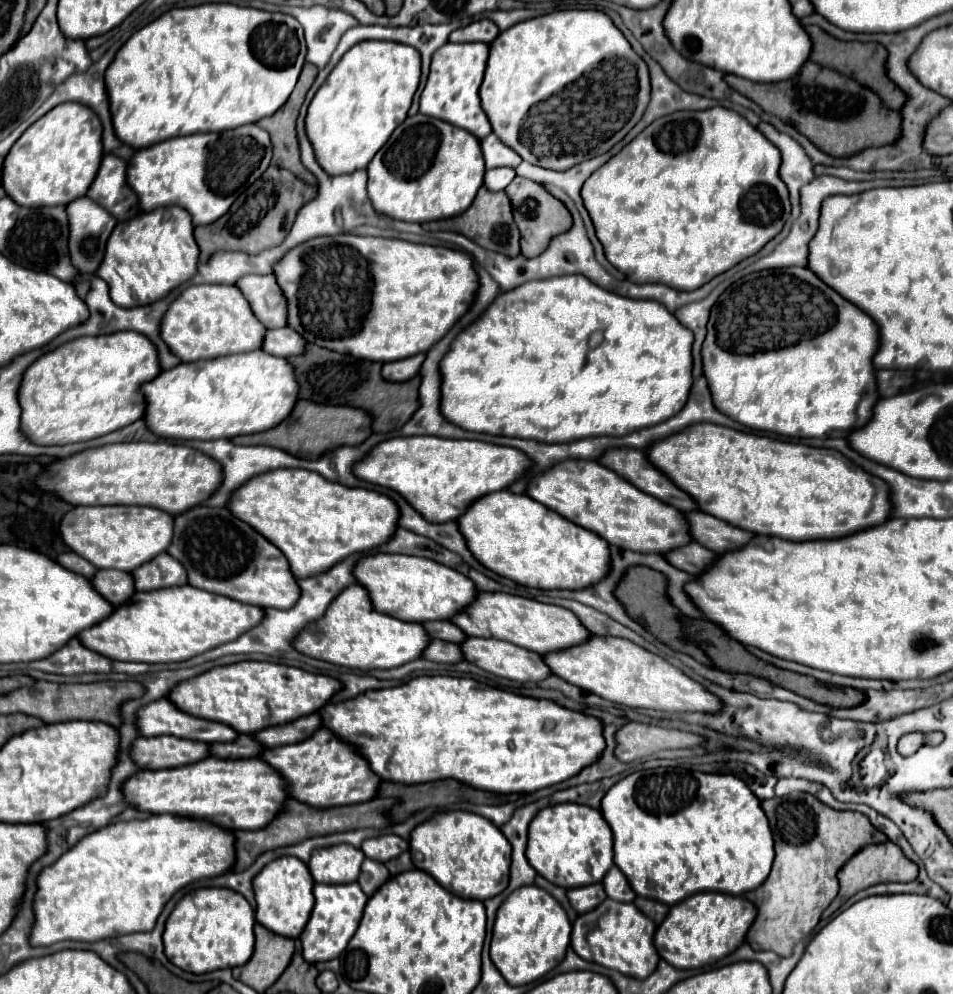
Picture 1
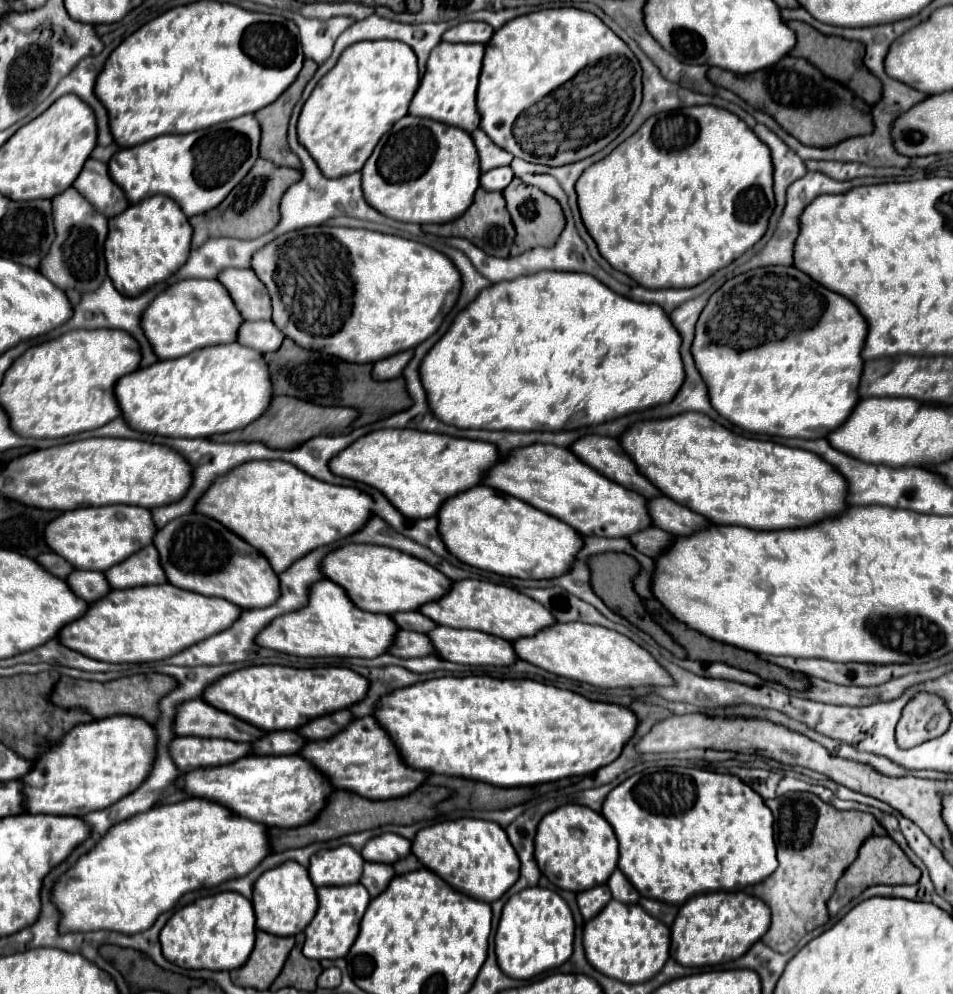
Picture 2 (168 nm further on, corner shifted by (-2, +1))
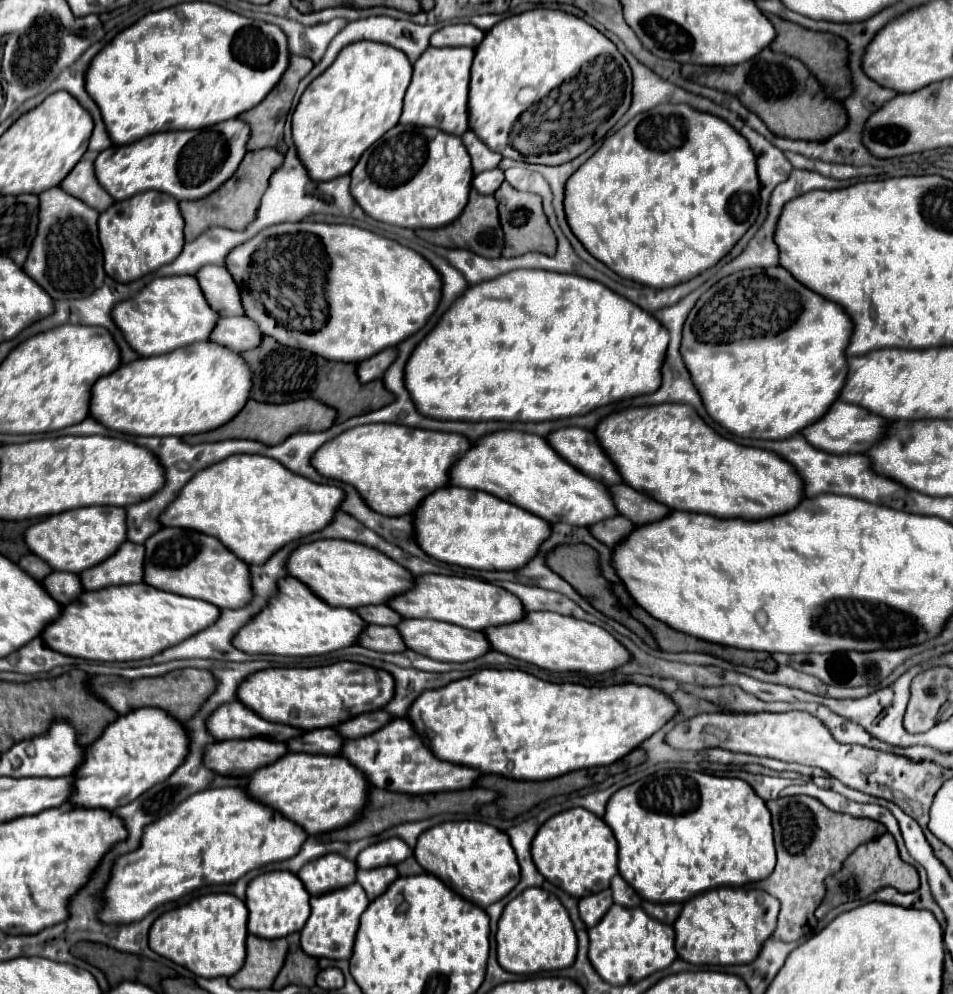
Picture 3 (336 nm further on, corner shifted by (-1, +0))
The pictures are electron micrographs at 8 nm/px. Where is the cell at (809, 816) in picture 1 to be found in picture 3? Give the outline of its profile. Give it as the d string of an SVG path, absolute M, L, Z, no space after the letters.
M788 796L766 802L772 814L774 842L778 852L778 864L774 872L762 882L750 884L748 888L762 888L780 900L778 926L772 940L796 942L802 936L812 934L818 920L814 910L826 894L824 880L842 868L842 862L864 842L880 838L886 828L870 818L854 818L828 810L822 802L812 796Z

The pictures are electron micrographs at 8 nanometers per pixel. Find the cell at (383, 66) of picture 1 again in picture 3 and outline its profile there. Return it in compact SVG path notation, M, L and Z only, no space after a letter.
M354 42L348 44L334 64L320 74L302 94L292 114L292 136L302 164L310 170L314 180L332 180L352 172L362 152L372 146L386 130L398 124L402 114L402 98L412 80L412 64L406 54L394 46L382 42Z

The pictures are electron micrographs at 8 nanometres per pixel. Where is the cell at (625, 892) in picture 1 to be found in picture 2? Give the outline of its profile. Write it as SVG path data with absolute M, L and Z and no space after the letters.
M615 869L615 873L613 873L611 879L607 881L607 885L609 885L611 893L613 893L613 899L617 899L617 901L621 901L621 903L625 903L625 905L633 905L633 903L637 903L639 897L641 897L641 895L635 891L635 887L625 879L625 875L623 875L619 869Z

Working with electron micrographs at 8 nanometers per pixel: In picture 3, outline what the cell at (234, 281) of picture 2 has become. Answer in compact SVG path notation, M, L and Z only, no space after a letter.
M204 266L204 270L198 270L196 278L202 286L202 292L206 294L206 300L210 302L210 306L214 306L214 310L218 310L218 314L246 314L242 306L240 286L234 282L226 266Z

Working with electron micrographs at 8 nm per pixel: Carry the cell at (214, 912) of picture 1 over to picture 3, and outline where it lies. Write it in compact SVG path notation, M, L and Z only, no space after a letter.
M206 894L194 898L190 904L164 912L150 928L150 948L192 970L196 976L216 978L234 976L246 960L246 936L248 936L248 908L234 894Z

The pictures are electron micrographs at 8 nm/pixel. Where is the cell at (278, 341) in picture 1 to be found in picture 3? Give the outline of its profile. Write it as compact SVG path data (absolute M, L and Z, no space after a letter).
M234 316L234 318L220 318L218 330L214 330L212 342L218 342L222 346L228 346L230 350L244 352L258 348L262 342L262 332L256 322L252 322L246 316Z

